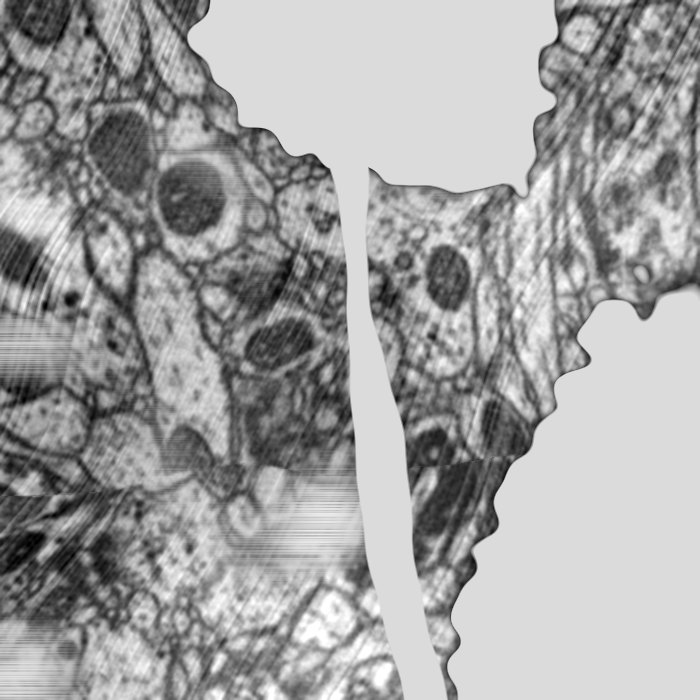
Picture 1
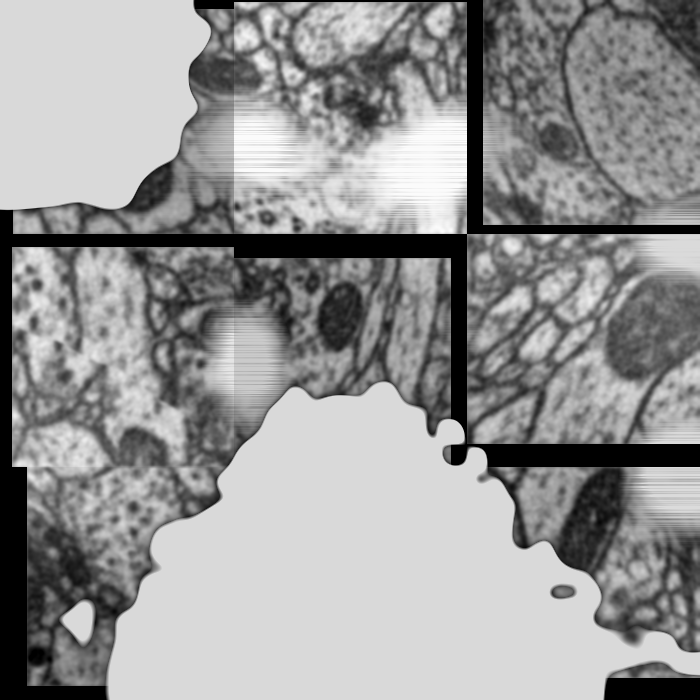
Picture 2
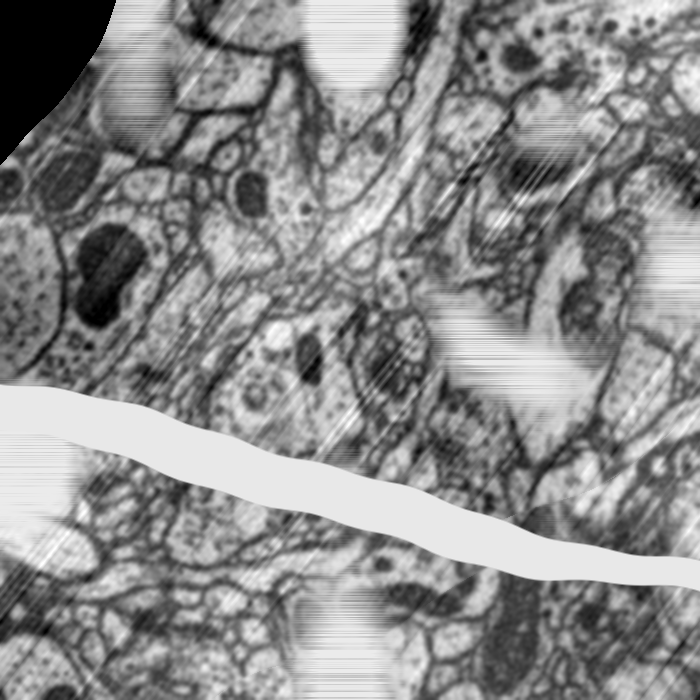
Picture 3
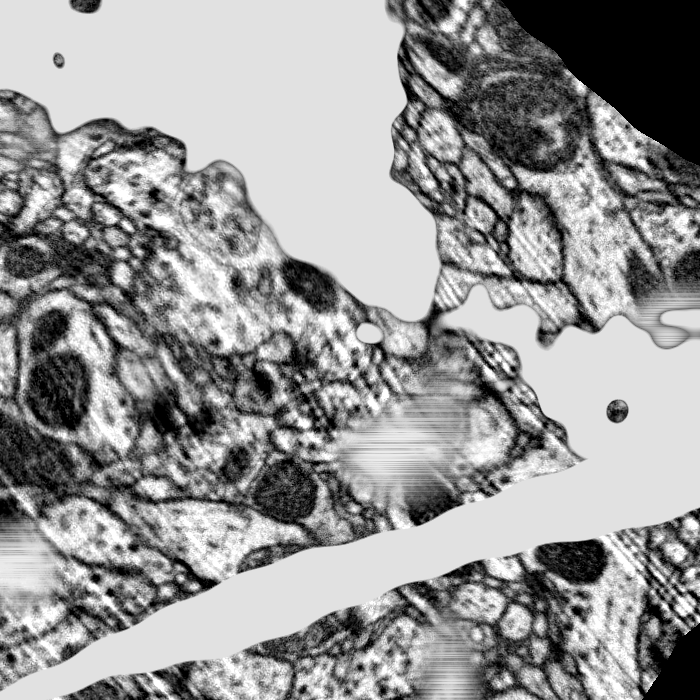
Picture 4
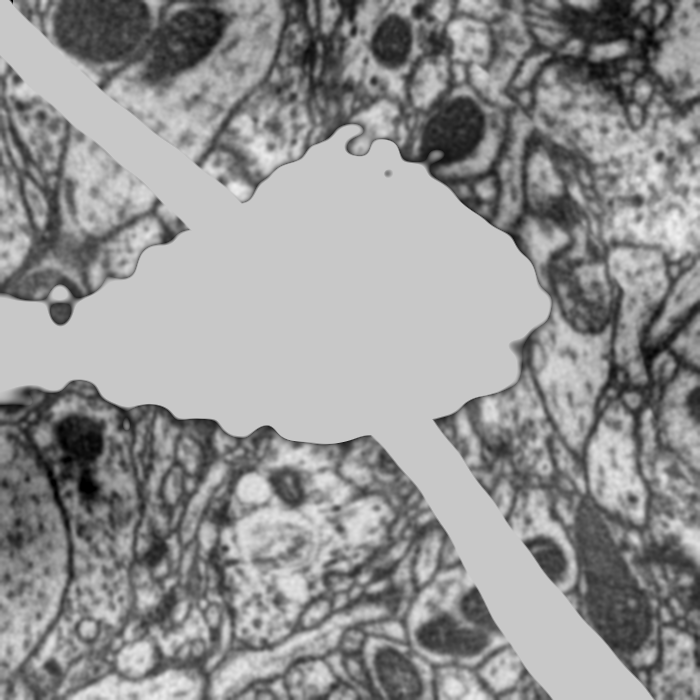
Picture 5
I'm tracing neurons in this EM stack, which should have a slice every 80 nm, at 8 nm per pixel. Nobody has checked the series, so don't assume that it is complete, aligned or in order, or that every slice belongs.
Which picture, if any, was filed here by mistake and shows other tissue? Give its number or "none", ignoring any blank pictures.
none

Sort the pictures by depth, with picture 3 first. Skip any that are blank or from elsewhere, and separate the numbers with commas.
3, 5, 4, 1, 2

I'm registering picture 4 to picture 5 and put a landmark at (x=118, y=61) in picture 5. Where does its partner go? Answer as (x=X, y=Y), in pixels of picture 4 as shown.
(x=663, y=277)

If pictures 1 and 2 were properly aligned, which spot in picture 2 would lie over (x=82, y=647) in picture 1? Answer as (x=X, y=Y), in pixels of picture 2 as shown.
(x=51, y=652)

